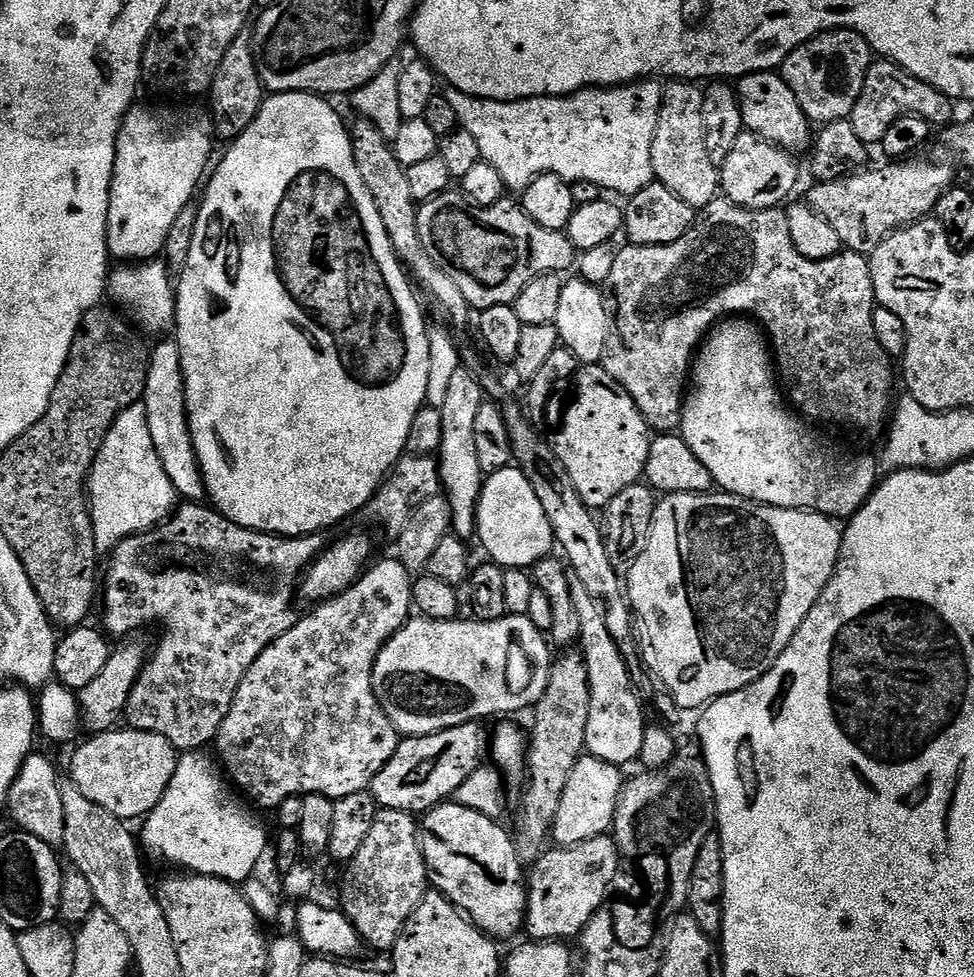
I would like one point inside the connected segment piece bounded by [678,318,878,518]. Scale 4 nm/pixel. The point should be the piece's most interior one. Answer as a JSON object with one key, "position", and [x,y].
{"position":[732,417]}

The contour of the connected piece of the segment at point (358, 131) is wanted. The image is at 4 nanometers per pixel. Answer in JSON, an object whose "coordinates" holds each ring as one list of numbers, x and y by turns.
{"coordinates":[[360,118,355,122,357,124,353,123,350,128,354,162,358,162,358,174,362,174,362,182,366,182,374,198,374,206,378,206,378,214,382,214,382,226,386,226,386,234,390,238,392,248,396,251,396,257,411,274,415,283,417,285,420,283,436,299,437,306,454,323,464,324,471,316,473,319,473,309,469,308,466,298,462,298,462,290,458,290,458,286,450,279,450,274,446,274,446,270,442,270,442,266,434,262,430,254,426,254,418,238,416,225,418,202,414,194,410,194,410,186,404,173,405,168,392,153,390,141,370,121]]}

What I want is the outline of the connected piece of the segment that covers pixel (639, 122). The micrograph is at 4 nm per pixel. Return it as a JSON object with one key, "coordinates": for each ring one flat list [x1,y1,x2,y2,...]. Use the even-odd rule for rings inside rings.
{"coordinates":[[641,78,631,84,622,84,614,88,586,88,583,92,574,92,570,96,532,96,529,100,483,100,477,96,459,92,454,87,449,87,446,95,450,106,454,109,454,114,458,114,459,127,464,128,466,134,471,134,478,141,480,159,490,162,490,166,494,166,494,170,498,170,498,175,502,177,505,189,512,191,513,188,516,194,523,193,524,189,530,186,530,182,534,182,534,178,542,174,558,174,563,180,569,182,577,180,592,182,605,193,621,196,620,198,638,194,638,190,653,183,650,146,654,146,654,130,658,130,658,114,664,97,664,84,659,79]]}

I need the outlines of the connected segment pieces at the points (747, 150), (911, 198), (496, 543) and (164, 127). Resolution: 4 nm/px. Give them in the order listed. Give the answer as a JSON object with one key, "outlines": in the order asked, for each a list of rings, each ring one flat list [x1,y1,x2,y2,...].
{"outlines":[[[746,130,734,141,726,162,718,165,723,199,750,210,770,210,791,201,792,191,800,180,800,168,792,156,795,155,789,149]],[[920,158,893,163,896,164,893,168,872,166,840,180,813,183,806,203,830,222,847,251,871,254,899,228,907,228,917,220,931,217,934,206,938,206,938,198,954,187,951,163,931,164,928,160,916,159]],[[503,468,485,479,476,511,476,536,492,555,489,557,503,569,531,569,553,551,550,518,546,518,546,510,542,510,542,502,538,502,538,494,534,494,523,468]],[[133,103,128,109,116,139,116,161,108,207,108,255,116,262,147,262,163,253,170,226,174,226,184,207,193,203,192,195,196,187,197,192,201,187,209,171,208,159,212,156,214,129,212,114,207,107,155,108,152,104,140,103]]]}

